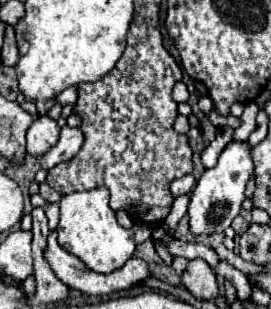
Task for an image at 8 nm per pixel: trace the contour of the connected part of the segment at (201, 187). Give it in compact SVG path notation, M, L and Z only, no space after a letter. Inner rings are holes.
M232 140L220 154L218 164L214 168L208 168L202 178L196 182L196 188L190 196L190 232L192 234L212 234L212 232L224 232L230 222L240 214L242 202L244 202L244 188L248 180L254 174L254 164L250 158L250 144Z

